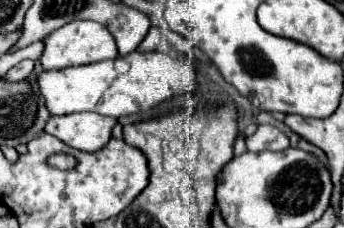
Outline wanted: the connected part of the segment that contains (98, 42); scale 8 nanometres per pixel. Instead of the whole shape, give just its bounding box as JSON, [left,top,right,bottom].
[40,21,118,69]

